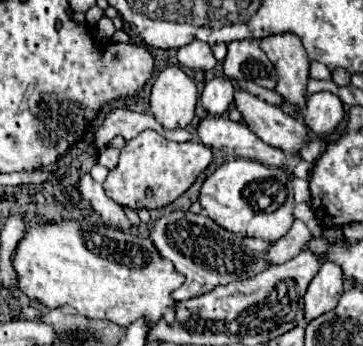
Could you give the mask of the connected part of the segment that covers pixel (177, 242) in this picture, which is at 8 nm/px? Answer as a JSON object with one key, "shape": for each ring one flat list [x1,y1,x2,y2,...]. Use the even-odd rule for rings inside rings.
{"shape":[[176,210,168,216,162,216,150,230,150,236,160,252,160,256,174,262,176,270,186,276,186,282,172,296,174,300,190,300,202,294,212,292,216,286,224,286,236,280,248,280,264,272,268,262,268,250,272,242,248,236,236,236,220,228,206,214,192,214],[246,258,246,266,244,266]]}

